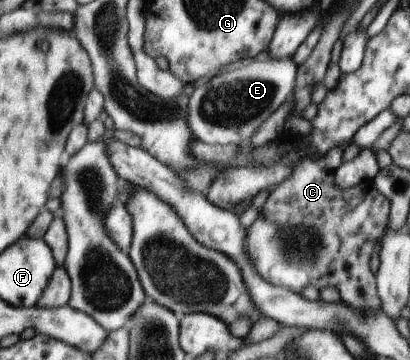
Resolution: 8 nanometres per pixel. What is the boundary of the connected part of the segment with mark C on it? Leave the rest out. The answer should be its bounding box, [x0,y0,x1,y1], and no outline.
[245,158,389,310]

